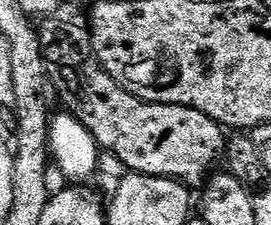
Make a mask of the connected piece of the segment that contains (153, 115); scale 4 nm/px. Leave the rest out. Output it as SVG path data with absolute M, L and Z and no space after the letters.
M51 16L38 26L38 35L42 41L42 51L46 67L50 73L53 89L58 90L67 111L88 131L103 151L119 157L127 165L130 172L174 178L177 182L185 182L191 188L198 188L209 179L214 166L223 157L228 141L223 127L214 122L204 112L196 112L191 106L173 106L160 104L153 100L145 102L137 98L137 93L128 91L119 82L112 80L108 72L94 57L94 45L90 39L90 31L78 22L61 22L61 17Z

